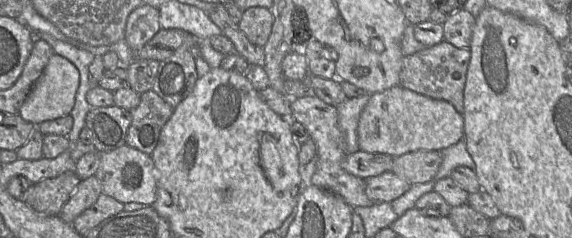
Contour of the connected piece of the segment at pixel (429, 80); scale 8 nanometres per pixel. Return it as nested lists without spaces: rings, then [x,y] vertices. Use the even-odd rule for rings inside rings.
[[[442,40],[440,43],[405,56],[399,74],[399,85],[433,99],[445,100],[455,109],[464,112],[464,88],[471,52],[469,48],[458,48]]]

